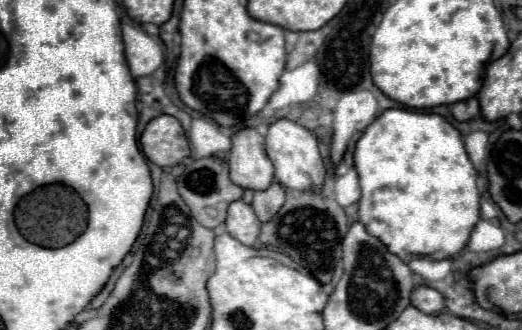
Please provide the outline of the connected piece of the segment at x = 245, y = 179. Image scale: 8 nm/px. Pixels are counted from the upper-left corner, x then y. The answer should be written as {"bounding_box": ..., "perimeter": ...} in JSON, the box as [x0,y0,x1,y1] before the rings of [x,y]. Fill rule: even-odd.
{"bounding_box":[227,128,273,190],"perimeter":[[[243,128],[233,134],[227,164],[231,180],[241,188],[265,190],[273,182],[273,164],[265,152],[265,138],[255,128]]]}

